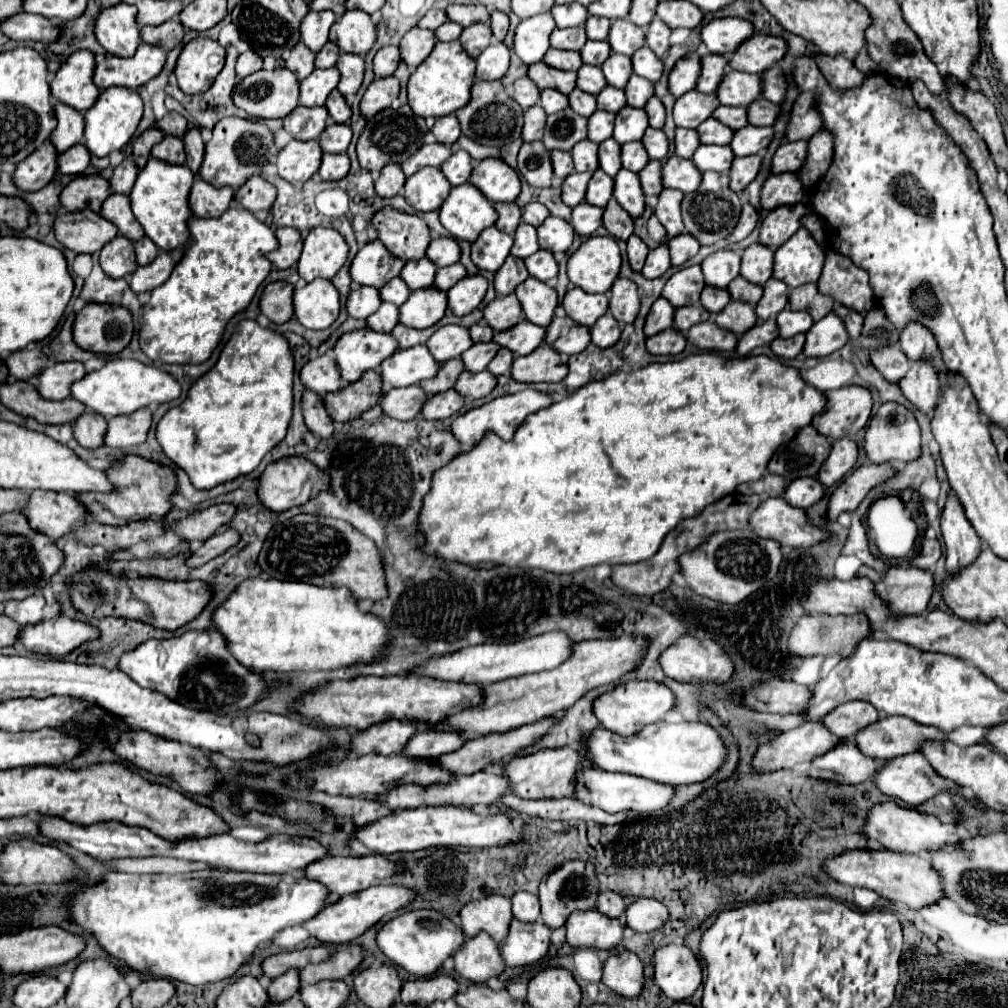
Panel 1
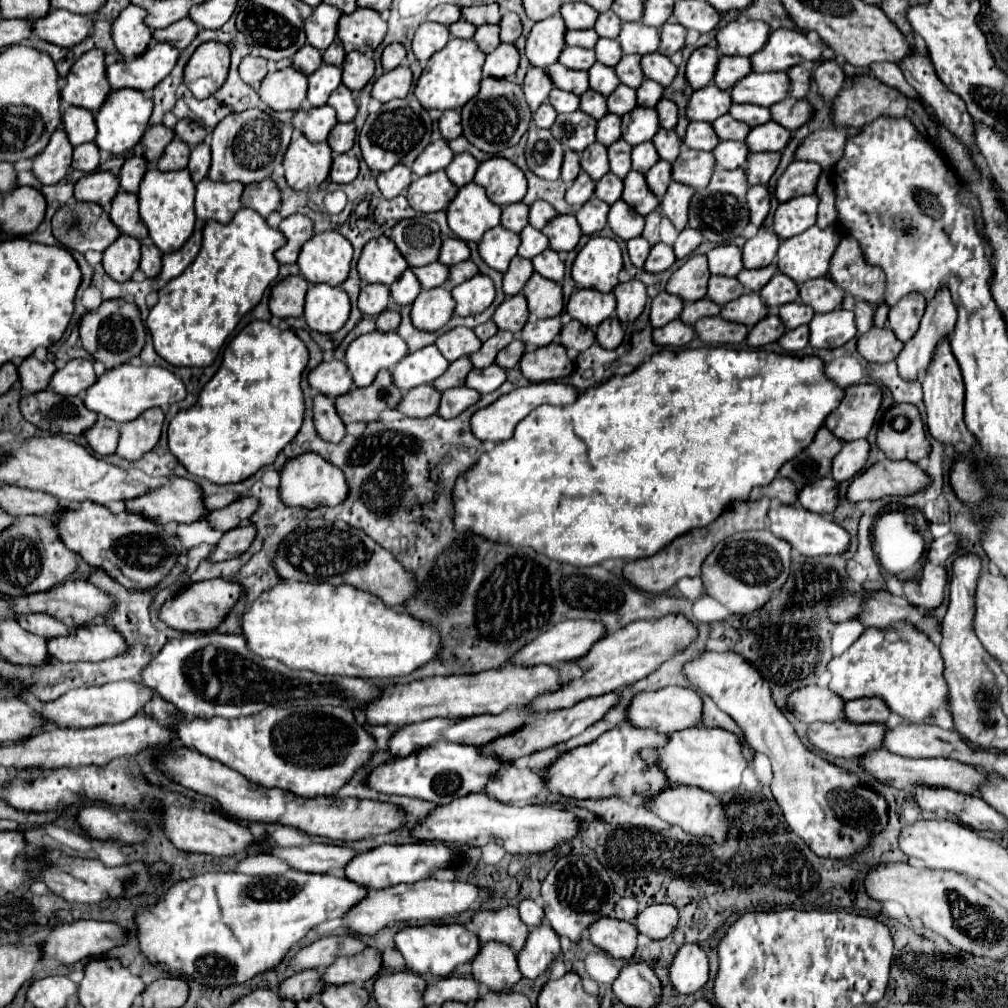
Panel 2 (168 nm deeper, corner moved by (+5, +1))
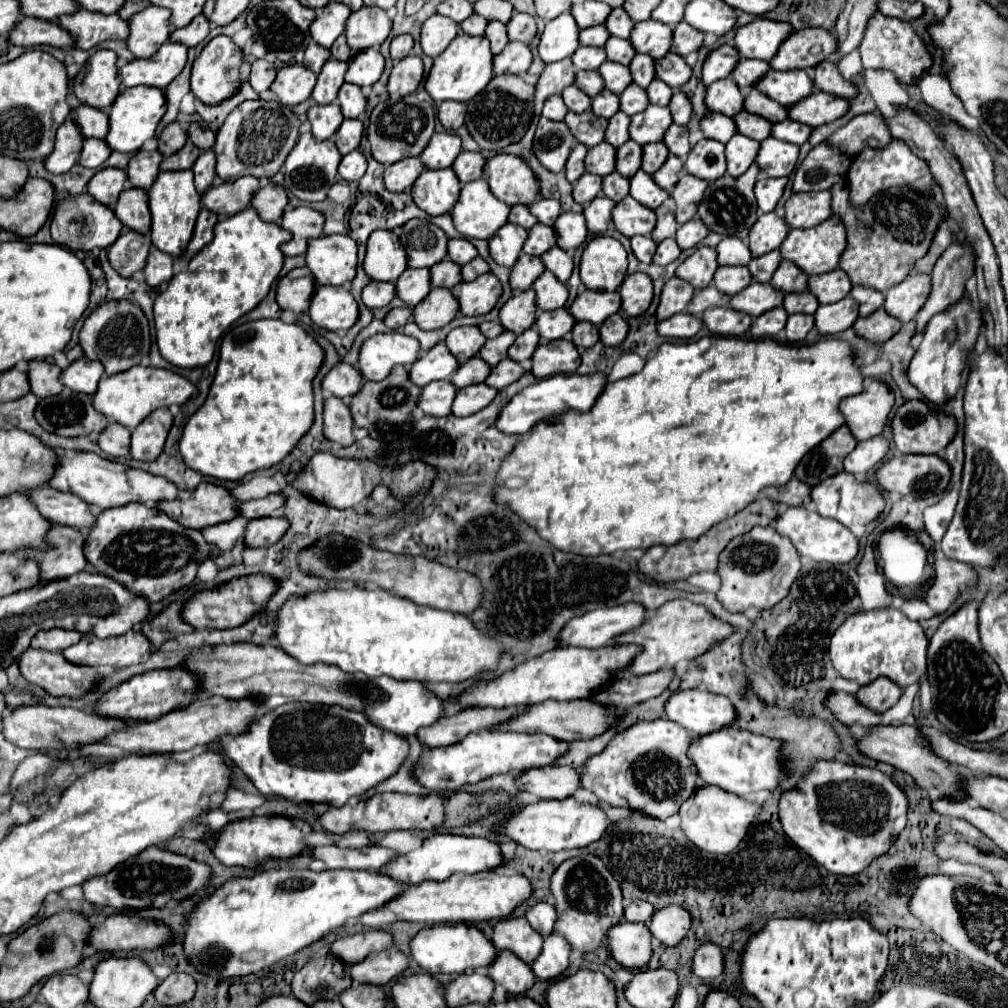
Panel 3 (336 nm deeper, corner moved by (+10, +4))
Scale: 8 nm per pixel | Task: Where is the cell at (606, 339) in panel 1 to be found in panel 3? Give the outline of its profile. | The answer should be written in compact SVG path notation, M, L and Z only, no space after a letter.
M612 314L612 318L606 318L606 322L600 326L600 340L604 346L618 346L628 334L628 322L622 318L622 314Z

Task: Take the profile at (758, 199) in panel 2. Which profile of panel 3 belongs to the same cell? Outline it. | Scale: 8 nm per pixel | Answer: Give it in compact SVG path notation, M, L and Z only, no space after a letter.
M760 178L756 182L756 200L762 212L772 212L784 192L784 186L788 184L788 178Z

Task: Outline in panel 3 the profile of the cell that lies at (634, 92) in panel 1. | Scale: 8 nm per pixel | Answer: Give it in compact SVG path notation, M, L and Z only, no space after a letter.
M654 78L652 84L648 86L648 96L650 96L652 104L656 104L656 106L668 106L668 102L672 98L672 88L666 82Z

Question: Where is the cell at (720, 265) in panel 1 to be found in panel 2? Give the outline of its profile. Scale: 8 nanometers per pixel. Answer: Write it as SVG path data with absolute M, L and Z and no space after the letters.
M719 245L707 253L709 261L709 273L711 275L723 275L723 277L735 277L741 269L741 249L737 245Z

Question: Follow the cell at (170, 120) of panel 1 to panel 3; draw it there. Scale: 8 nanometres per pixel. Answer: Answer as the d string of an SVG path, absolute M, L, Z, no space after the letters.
M190 124L188 128L188 138L190 142L194 142L200 150L208 150L216 144L216 132L210 130L208 126L202 124Z

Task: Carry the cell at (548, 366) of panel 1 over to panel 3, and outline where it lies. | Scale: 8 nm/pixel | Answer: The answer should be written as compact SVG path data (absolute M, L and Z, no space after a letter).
M568 338L556 342L542 342L532 356L532 374L548 378L554 374L572 374L580 366L580 352Z

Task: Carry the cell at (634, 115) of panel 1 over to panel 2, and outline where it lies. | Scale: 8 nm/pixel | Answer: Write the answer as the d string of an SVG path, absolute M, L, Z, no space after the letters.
M635 107L633 111L621 117L621 139L625 139L629 145L651 141L657 129L659 129L659 121L655 109Z

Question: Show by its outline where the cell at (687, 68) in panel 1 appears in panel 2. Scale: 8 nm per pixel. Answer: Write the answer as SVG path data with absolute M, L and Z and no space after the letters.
M699 47L691 53L687 65L685 65L685 79L693 89L701 89L711 83L713 69L717 67L717 49L713 47Z

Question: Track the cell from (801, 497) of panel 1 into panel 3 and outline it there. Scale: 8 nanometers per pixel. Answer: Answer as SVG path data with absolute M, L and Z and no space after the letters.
M840 472L834 478L826 478L818 486L814 486L812 488L812 502L816 504L818 514L822 514L826 518L836 518L844 526L852 526L852 524L866 526L866 524L874 522L884 512L884 506L886 506L884 492L882 492L882 488L878 484L874 484L874 482L858 482L848 472Z

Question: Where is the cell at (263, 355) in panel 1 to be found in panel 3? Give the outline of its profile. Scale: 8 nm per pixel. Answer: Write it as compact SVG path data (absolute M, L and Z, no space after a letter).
M256 320L228 330L210 394L180 438L186 466L204 476L238 482L248 472L282 462L314 424L312 380L322 362L324 350L298 324Z

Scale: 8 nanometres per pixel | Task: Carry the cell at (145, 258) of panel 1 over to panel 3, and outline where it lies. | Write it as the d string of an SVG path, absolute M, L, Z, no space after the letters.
M152 248L150 250L150 256L148 256L148 262L146 262L146 268L144 268L144 276L146 276L146 282L150 286L160 286L162 282L168 282L174 272L172 272L172 262L174 258L164 254L162 250L156 250Z

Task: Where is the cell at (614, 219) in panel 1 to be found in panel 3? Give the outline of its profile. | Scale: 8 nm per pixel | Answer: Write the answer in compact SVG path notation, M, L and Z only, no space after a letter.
M626 196L612 210L612 220L626 238L632 238L638 234L650 236L650 232L656 226L656 212L636 202L632 196Z

